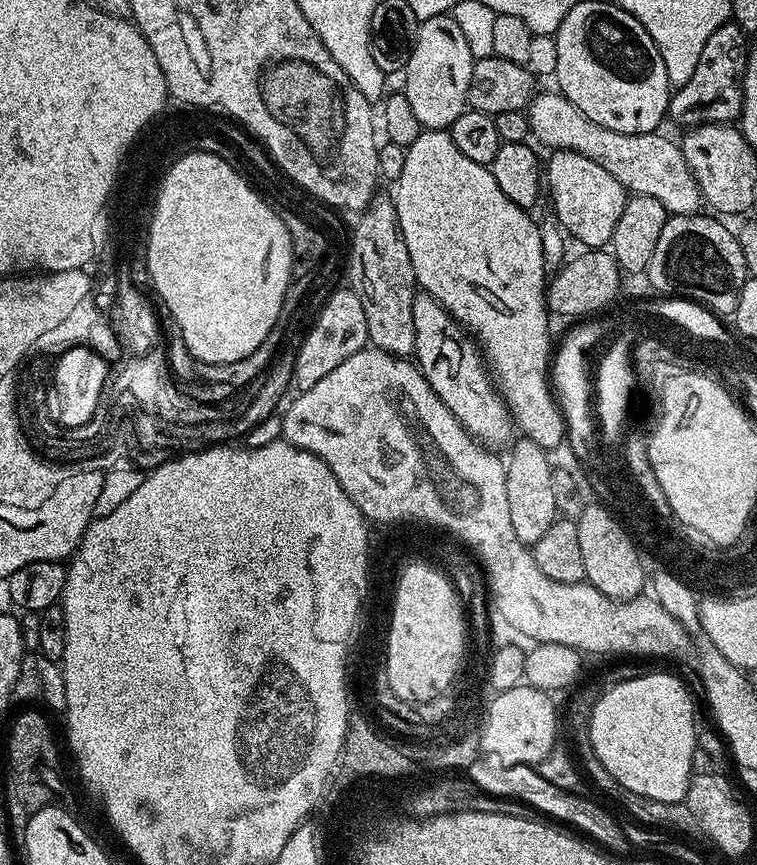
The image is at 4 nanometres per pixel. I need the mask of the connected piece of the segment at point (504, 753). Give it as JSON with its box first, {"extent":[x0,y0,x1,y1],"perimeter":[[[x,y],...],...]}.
{"extent":[482,686,558,765],"perimeter":[[[527,686],[496,692],[493,697],[492,705],[487,705],[486,715],[482,720],[484,748],[489,752],[487,755],[502,764],[539,765],[558,744],[553,697],[549,693]]]}

